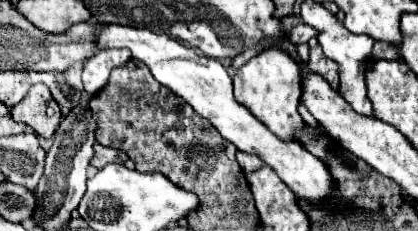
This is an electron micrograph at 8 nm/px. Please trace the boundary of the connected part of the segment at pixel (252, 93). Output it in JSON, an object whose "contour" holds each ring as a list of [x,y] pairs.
{"contour":[[[276,47],[260,51],[232,75],[232,85],[236,101],[246,105],[276,137],[292,141],[294,135],[302,129],[304,121],[298,113],[302,73],[296,59],[290,53],[284,53]]]}

